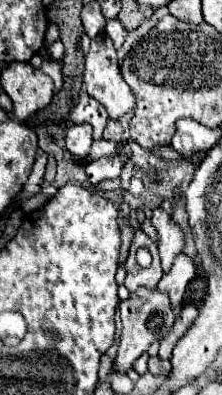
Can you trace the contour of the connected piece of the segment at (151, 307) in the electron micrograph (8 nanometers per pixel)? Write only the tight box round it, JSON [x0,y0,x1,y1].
[112,288,174,374]

